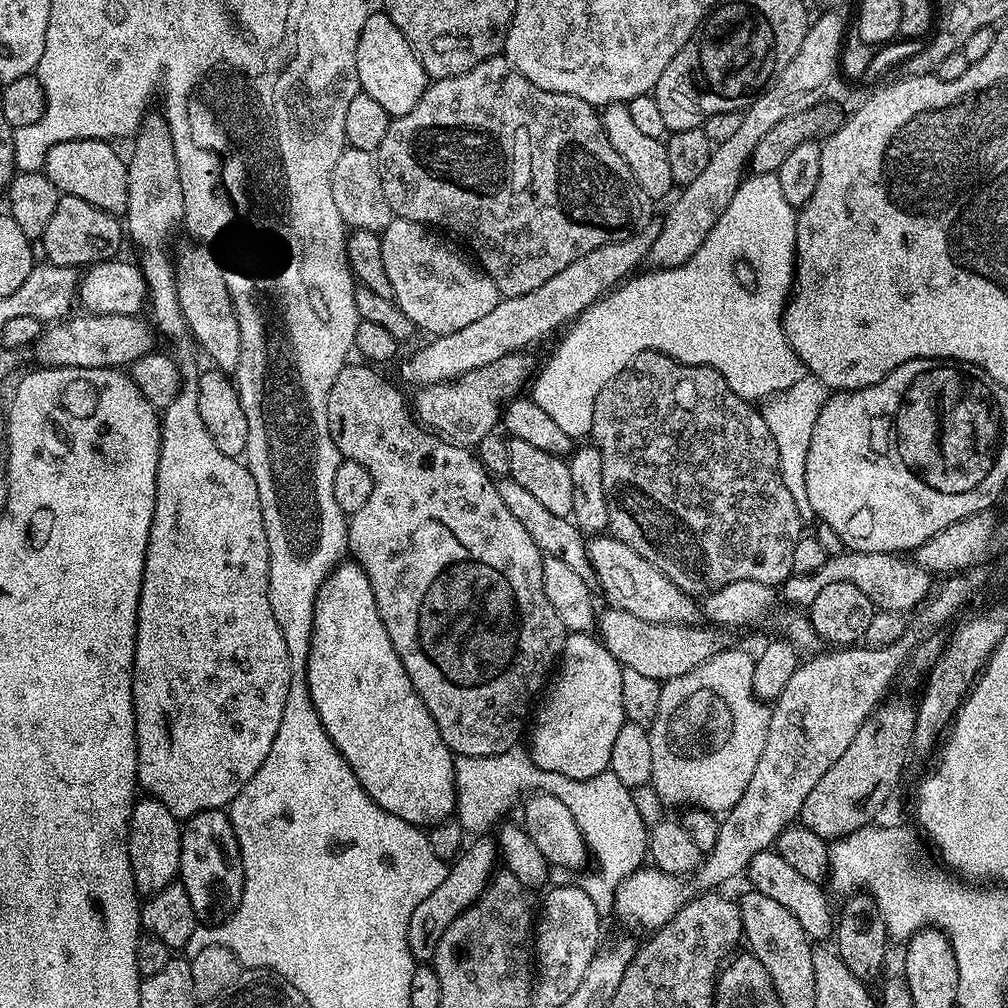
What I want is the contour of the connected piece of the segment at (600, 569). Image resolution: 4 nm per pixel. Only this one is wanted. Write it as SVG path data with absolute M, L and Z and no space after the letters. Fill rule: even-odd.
M596 534L587 541L588 557L596 571L600 583L599 589L608 598L607 603L613 608L621 608L642 622L659 624L696 624L698 604L689 593L683 592L658 566L646 562L642 554L634 554L630 546L611 534ZM697 616L697 618L696 618Z

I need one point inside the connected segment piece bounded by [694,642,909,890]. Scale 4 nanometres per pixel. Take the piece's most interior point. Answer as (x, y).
(813, 721)

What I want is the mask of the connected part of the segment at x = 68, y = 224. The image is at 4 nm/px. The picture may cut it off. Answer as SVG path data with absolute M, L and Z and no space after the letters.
M61 195L42 239L47 263L80 270L85 266L101 264L104 260L117 259L121 255L120 243L123 240L125 243L126 232L113 213L104 212L77 196Z

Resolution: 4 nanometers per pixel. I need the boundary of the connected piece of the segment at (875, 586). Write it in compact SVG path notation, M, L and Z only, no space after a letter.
M845 550L837 556L829 556L825 564L818 566L818 570L810 570L810 574L789 576L782 585L782 591L793 609L807 610L812 607L814 598L818 598L818 593L833 582L850 582L850 586L858 586L858 590L870 598L873 609L901 614L908 614L911 608L919 609L934 588L933 573L922 570L901 555Z

